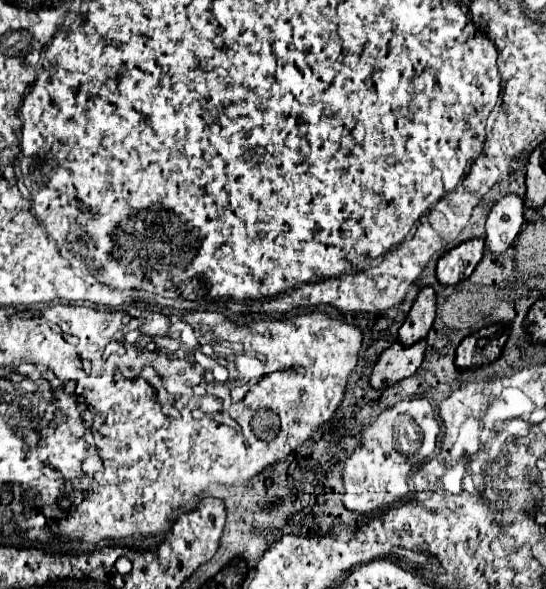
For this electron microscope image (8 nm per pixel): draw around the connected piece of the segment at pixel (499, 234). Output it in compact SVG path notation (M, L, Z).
M508 193L492 205L486 219L486 245L492 253L502 253L512 245L524 223L522 211L524 201L514 193Z

